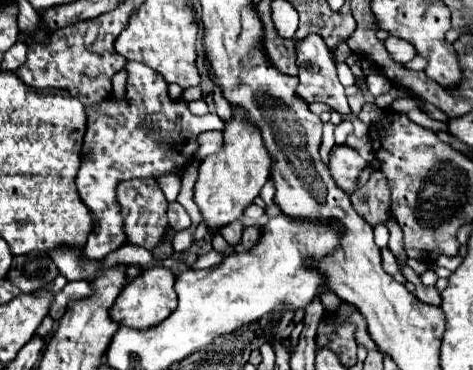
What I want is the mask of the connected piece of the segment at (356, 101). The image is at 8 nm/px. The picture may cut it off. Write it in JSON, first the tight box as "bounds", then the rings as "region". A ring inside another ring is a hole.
{"bounds":[340,90,375,121],"region":[[[359,90],[358,93],[348,96],[348,103],[350,105],[350,114],[340,114],[342,119],[352,121],[354,118],[357,118],[358,114],[362,110],[362,107],[367,103],[374,103],[375,98],[371,93],[363,90]]]}

